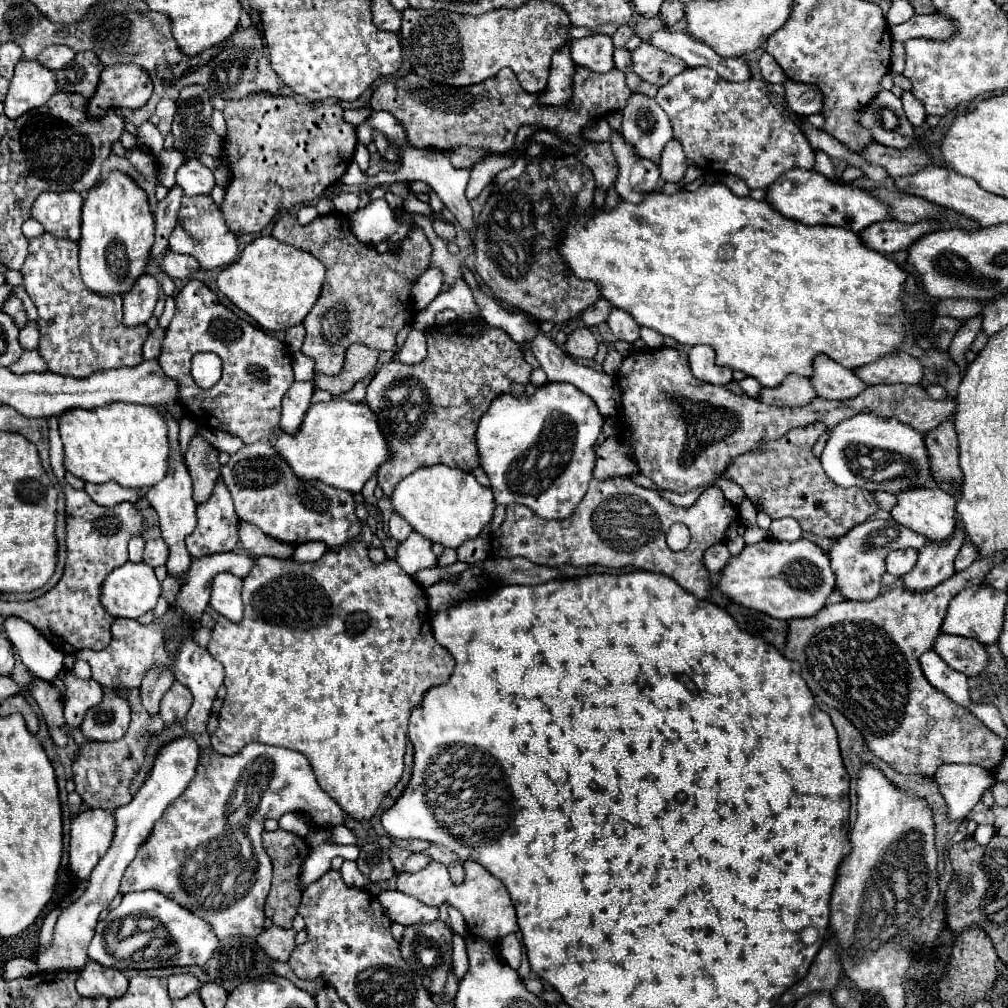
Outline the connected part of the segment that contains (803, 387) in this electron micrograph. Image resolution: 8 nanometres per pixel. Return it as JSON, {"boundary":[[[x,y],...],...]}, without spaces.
{"boundary":[[[789,374],[779,386],[775,388],[761,388],[759,400],[769,406],[803,406],[805,402],[813,400],[817,392],[809,384],[809,378]]]}

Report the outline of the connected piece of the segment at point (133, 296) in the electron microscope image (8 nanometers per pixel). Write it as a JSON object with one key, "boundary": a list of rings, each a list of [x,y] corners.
{"boundary":[[[143,274],[135,280],[133,288],[123,296],[123,322],[125,326],[145,324],[153,316],[155,302],[159,298],[159,282],[151,274]]]}

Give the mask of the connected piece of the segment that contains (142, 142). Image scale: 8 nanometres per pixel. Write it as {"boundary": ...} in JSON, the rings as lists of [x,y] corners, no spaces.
{"boundary":[[[143,122],[139,128],[137,128],[137,146],[141,148],[149,148],[149,152],[153,152],[155,156],[163,150],[163,136],[159,134],[159,130],[151,124],[151,122]]]}

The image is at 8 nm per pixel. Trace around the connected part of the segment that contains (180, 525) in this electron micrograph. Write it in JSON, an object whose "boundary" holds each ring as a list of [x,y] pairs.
{"boundary":[[[167,418],[167,428],[169,428],[169,448],[171,448],[171,454],[169,454],[169,468],[167,468],[167,474],[165,478],[151,486],[145,494],[145,498],[149,500],[149,504],[155,508],[157,516],[159,516],[159,528],[161,528],[161,536],[163,540],[167,542],[169,546],[169,562],[167,562],[167,570],[169,574],[173,576],[181,576],[185,574],[185,570],[189,568],[189,562],[191,562],[191,554],[187,552],[185,548],[185,538],[189,536],[189,532],[193,532],[195,528],[195,500],[191,496],[191,476],[189,476],[189,470],[183,462],[183,456],[181,456],[181,450],[179,450],[179,424],[171,418]]]}

